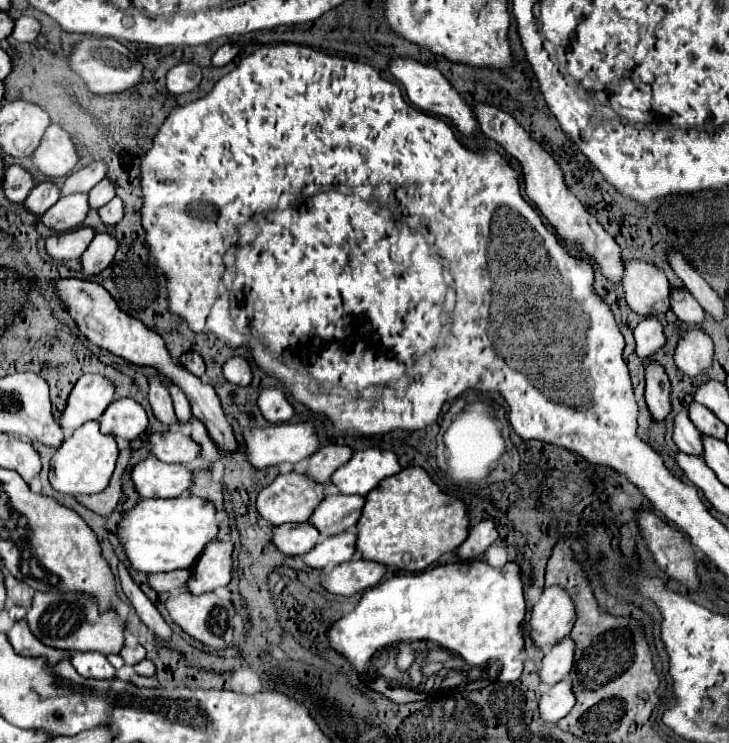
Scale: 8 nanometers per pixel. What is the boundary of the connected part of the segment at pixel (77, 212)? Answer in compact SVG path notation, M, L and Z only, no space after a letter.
M76 193L58 199L54 207L50 207L40 221L54 233L64 233L64 231L74 231L78 229L88 213L88 195L86 193Z

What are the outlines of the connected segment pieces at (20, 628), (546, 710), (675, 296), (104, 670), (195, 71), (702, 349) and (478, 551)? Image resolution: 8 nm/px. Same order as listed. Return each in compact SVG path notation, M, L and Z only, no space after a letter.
M20 619L20 621L14 623L14 627L8 631L8 639L10 639L10 643L12 643L12 647L14 647L14 651L18 655L26 655L26 657L46 657L46 659L50 659L50 663L58 663L60 659L66 657L66 653L62 653L62 651L56 651L54 653L54 649L42 645L32 635L32 631L28 629L26 619Z
M568 679L550 687L538 703L538 711L546 723L558 723L574 707L574 693Z
M672 289L670 291L670 309L684 323L700 325L704 321L704 309L694 299L694 295L690 295L690 291L686 291L686 289Z
M78 651L72 655L72 665L82 677L92 679L112 679L116 677L116 669L108 663L106 655L98 651Z
M178 63L166 73L166 87L170 93L180 95L180 93L188 93L188 91L196 89L200 79L202 79L202 71L198 65Z
M692 327L680 333L680 341L674 351L674 363L688 377L702 375L712 365L712 339L700 329Z
M484 519L480 521L478 525L474 525L470 529L470 535L468 539L458 547L456 555L460 561L470 561L470 559L478 559L484 555L484 551L496 541L498 537L498 531L496 531L496 525L490 521L490 519Z

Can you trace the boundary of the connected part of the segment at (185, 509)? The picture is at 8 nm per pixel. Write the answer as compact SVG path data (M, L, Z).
M180 495L176 499L142 499L118 523L118 541L134 571L146 575L190 569L208 541L216 539L216 509L206 499Z

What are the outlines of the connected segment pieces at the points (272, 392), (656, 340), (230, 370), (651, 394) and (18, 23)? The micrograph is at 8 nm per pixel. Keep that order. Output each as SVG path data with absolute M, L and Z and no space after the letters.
M264 389L258 397L258 407L262 411L262 417L270 423L284 423L290 421L294 415L292 405L288 403L286 395L282 389Z
M656 317L642 319L634 329L636 339L636 353L638 357L652 357L656 349L660 349L666 343L666 337L662 333L662 325Z
M232 357L224 363L222 367L222 373L224 373L224 379L232 385L240 385L240 387L246 387L250 385L252 381L252 371L250 371L250 365L244 357Z
M652 359L644 361L646 371L646 403L656 421L670 413L670 381L664 367Z
M20 17L14 21L14 39L22 43L30 43L38 37L40 33L40 23L34 17Z

